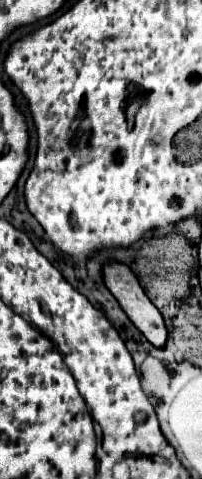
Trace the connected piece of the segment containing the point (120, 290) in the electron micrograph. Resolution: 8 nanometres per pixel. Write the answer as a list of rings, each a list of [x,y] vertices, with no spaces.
[[[113,263],[103,269],[103,279],[105,279],[107,289],[119,301],[121,309],[127,313],[131,323],[145,335],[145,339],[153,347],[163,347],[167,341],[163,315],[149,301],[135,273],[127,265]]]

